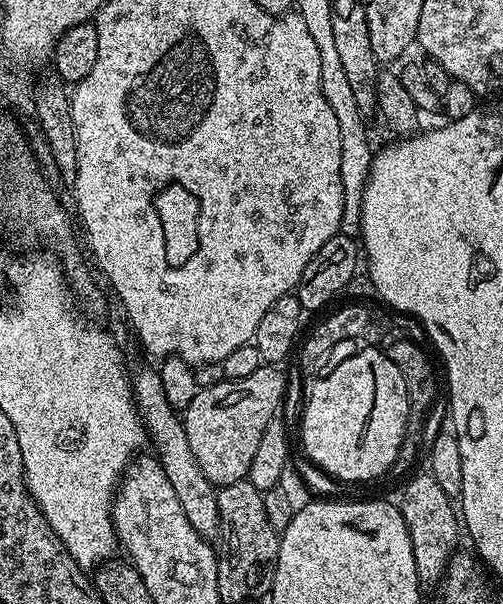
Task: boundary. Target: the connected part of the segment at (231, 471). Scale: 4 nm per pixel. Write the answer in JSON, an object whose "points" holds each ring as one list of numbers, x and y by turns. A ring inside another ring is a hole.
{"points":[[264,363,257,371,253,371,253,375,245,375,245,379,224,379,213,387,200,389,193,403,189,403,182,414,185,433,197,466,214,486,222,487,246,478,253,463,253,454,261,444,261,435,265,435,265,427,276,420,285,401,283,392,287,389,287,381,279,369,282,368]]}

